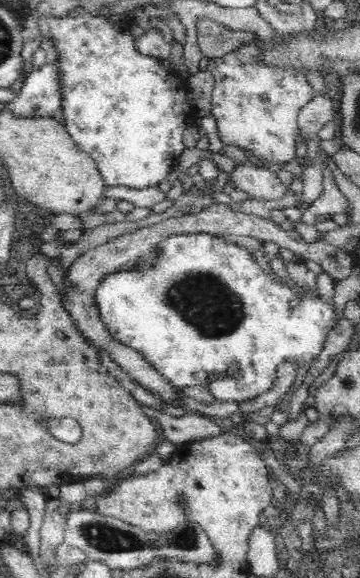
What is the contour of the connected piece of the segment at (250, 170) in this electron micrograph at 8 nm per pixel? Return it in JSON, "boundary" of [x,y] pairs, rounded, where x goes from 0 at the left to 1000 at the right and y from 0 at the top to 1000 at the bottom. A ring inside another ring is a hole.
{"boundary":[[[700,282],[653,285],[636,310],[642,320],[681,330],[703,344],[781,344],[797,330],[767,298]]]}

